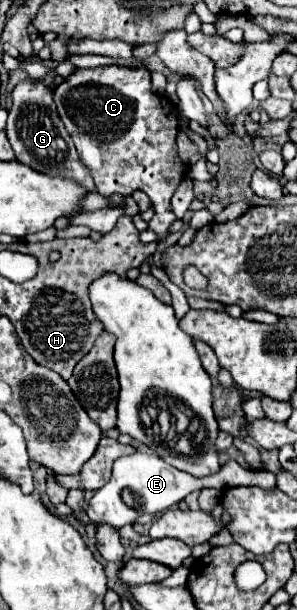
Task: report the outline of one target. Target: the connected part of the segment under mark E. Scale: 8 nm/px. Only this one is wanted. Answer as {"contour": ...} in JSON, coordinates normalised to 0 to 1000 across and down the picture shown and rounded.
{"contour":[[[448,741],[434,748],[407,748],[380,761],[374,787],[313,810],[286,839],[293,839],[300,852],[320,859],[360,856],[360,859],[380,859],[387,866],[407,866],[421,859],[448,859],[468,843],[529,843],[529,839],[569,836],[576,830],[603,826],[650,803],[677,803],[687,798],[751,803],[791,797],[869,797],[909,803],[929,798],[929,782],[892,772],[828,772],[798,757],[764,757],[731,775],[684,784],[657,784],[636,780],[630,774],[609,774],[609,770],[569,764],[522,744]]]}

